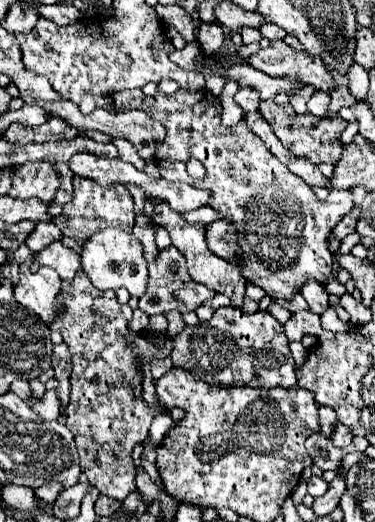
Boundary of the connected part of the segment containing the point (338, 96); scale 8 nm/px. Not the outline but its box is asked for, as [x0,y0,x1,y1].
[329,86,357,112]

